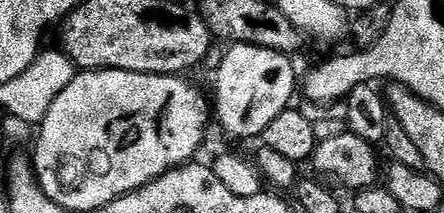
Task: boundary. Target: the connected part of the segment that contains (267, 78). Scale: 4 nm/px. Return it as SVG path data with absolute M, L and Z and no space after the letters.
M230 45L218 65L212 93L212 113L218 125L230 137L261 138L264 127L276 119L296 97L294 65L289 56L255 45Z

